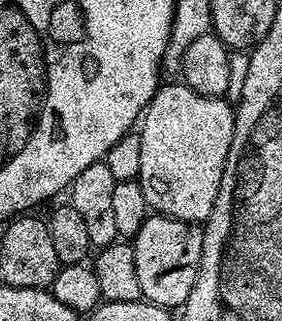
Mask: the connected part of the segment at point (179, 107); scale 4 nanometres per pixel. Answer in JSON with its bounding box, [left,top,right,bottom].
[136,84,234,224]

